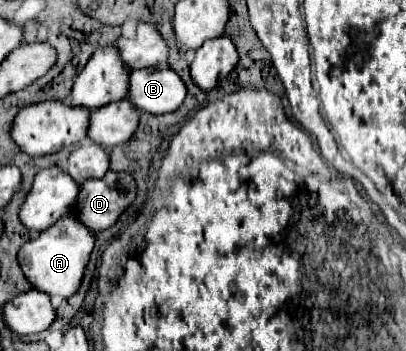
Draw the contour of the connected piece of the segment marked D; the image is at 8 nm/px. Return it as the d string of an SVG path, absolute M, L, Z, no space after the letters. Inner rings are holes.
M109 171L101 179L83 183L77 199L77 217L93 231L115 225L121 213L135 201L137 183L131 173Z

